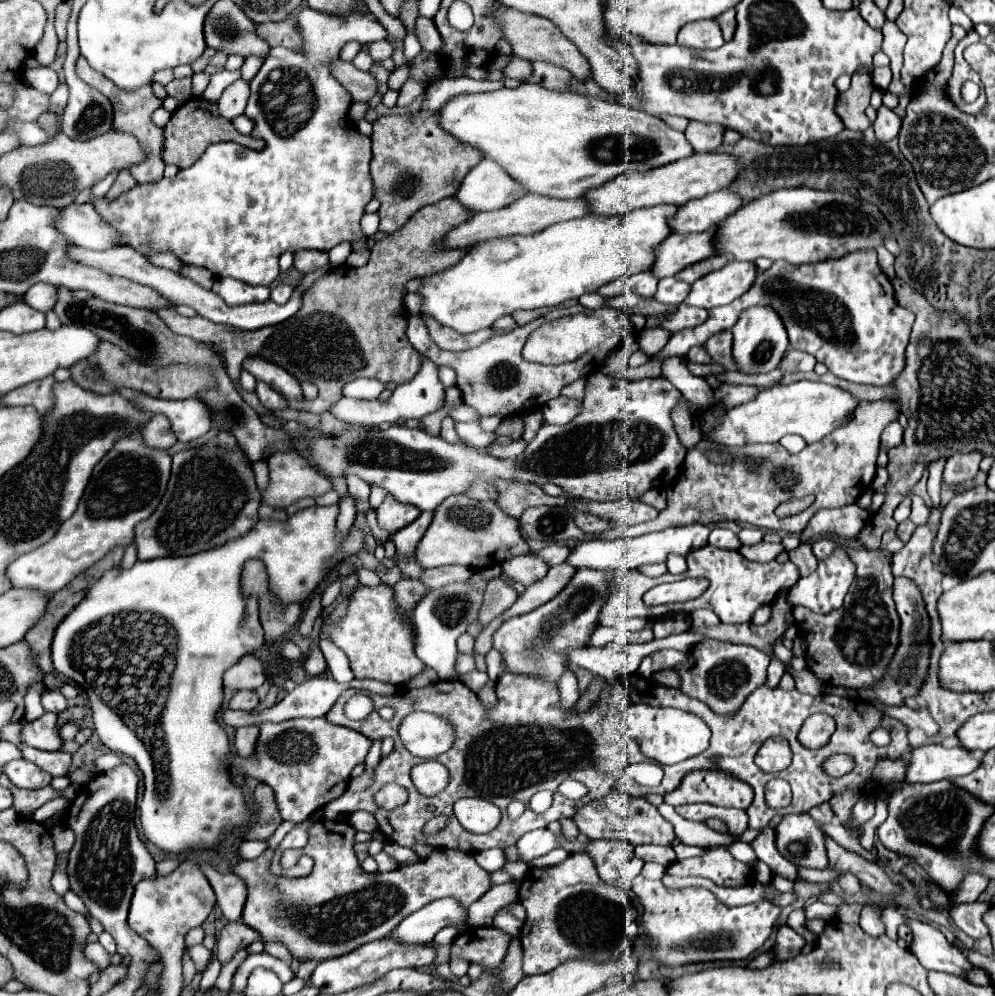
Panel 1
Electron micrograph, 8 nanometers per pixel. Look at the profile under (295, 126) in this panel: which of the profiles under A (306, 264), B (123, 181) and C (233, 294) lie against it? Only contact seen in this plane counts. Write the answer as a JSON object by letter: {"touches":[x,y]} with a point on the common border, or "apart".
{"A":{"touches":[311,249]},"B":{"touches":[121,192]},"C":{"touches":[243,281]}}

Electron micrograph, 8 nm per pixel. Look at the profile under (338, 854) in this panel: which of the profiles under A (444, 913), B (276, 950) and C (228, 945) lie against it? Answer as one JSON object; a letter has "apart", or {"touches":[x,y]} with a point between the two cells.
{"A":{"touches":[427,904]},"B":{"touches":[282,944]},"C":{"touches":[252,928]}}

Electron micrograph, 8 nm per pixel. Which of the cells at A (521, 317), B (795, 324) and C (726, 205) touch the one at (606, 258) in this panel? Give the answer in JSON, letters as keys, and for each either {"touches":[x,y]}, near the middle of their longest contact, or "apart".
{"A":{"touches":[522,309]},"B":"apart","C":{"touches":[672,220]}}

